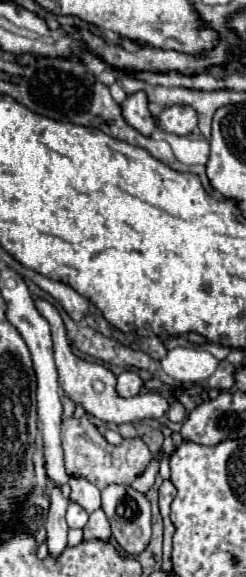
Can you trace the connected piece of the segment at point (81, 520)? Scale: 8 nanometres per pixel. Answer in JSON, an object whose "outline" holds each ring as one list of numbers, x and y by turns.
{"outline":[[69,501,69,507,67,507,67,525,69,527,85,527,89,519,89,513,75,501]]}

